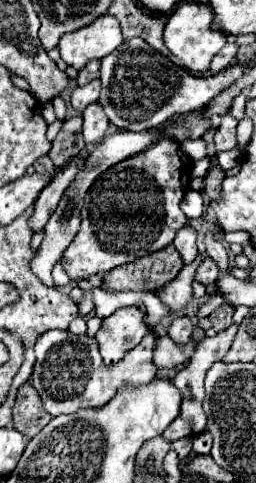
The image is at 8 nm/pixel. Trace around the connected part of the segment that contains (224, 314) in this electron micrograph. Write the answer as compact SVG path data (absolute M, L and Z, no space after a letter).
M224 304L224 306L220 306L218 310L214 310L214 312L210 314L216 330L228 328L228 326L232 324L232 316L234 316L234 308L232 308L230 304Z

